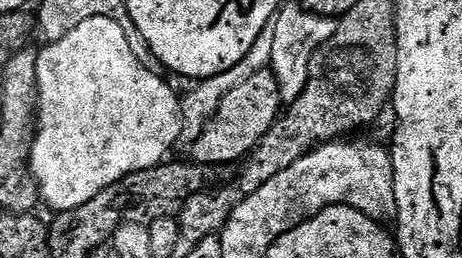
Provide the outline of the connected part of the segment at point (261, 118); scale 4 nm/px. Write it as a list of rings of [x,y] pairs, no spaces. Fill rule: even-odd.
[[[262,71],[251,75],[246,81],[237,81],[231,91],[221,100],[213,116],[208,118],[204,129],[192,142],[192,160],[198,165],[232,166],[249,156],[252,149],[267,135],[282,112],[283,102],[279,83],[272,72]]]

